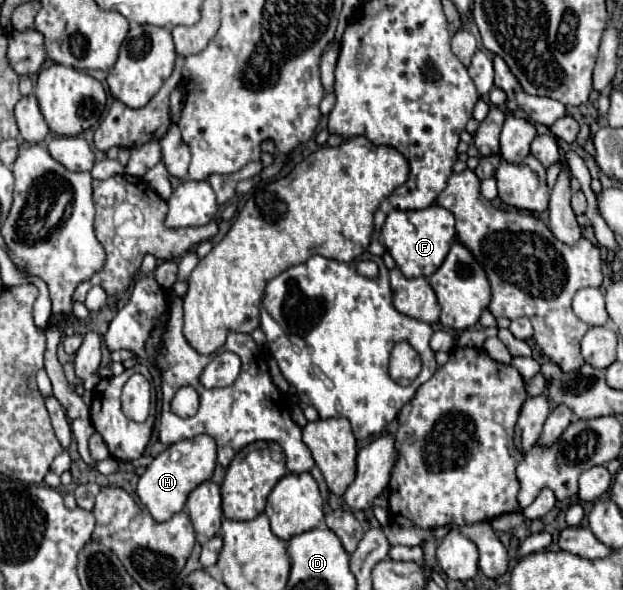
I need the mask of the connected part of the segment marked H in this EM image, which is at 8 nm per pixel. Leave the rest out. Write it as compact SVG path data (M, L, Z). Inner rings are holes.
M207 434L195 436L189 440L175 442L167 446L153 462L147 466L145 474L139 478L137 484L137 496L147 506L151 516L157 522L169 520L173 514L181 512L185 506L185 500L193 488L197 488L201 482L209 480L217 464L215 456L215 440Z

